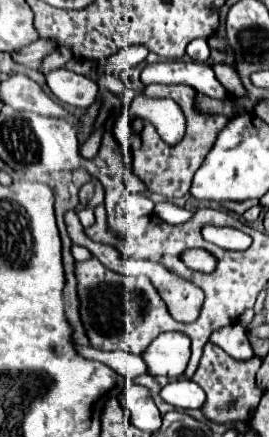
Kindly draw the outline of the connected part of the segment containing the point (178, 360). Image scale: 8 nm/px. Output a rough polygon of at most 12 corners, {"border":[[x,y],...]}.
{"border":[[161,334],[143,354],[147,374],[177,380],[187,368],[189,338]]}

